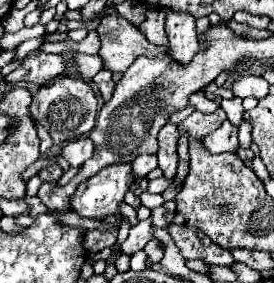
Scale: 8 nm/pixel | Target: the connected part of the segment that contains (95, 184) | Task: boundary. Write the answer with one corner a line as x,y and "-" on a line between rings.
128,163
110,165
78,185
74,195
70,195
70,207
78,215
90,219
114,215
132,181
134,179
130,179

